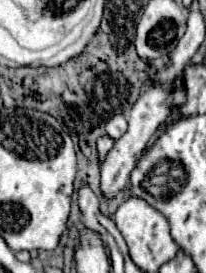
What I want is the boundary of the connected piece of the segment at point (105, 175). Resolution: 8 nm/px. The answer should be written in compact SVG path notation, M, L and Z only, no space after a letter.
M149 87L141 93L141 97L137 99L137 103L131 107L131 111L127 113L127 121L129 121L129 129L127 133L115 141L113 149L109 151L109 155L105 157L103 165L101 165L101 191L105 197L113 197L117 191L121 191L127 181L129 181L129 173L133 171L135 163L137 163L137 155L145 151L145 147L151 143L151 139L157 135L159 127L163 123L167 123L169 115L177 109L177 105L173 103L173 89L165 91L165 87Z

